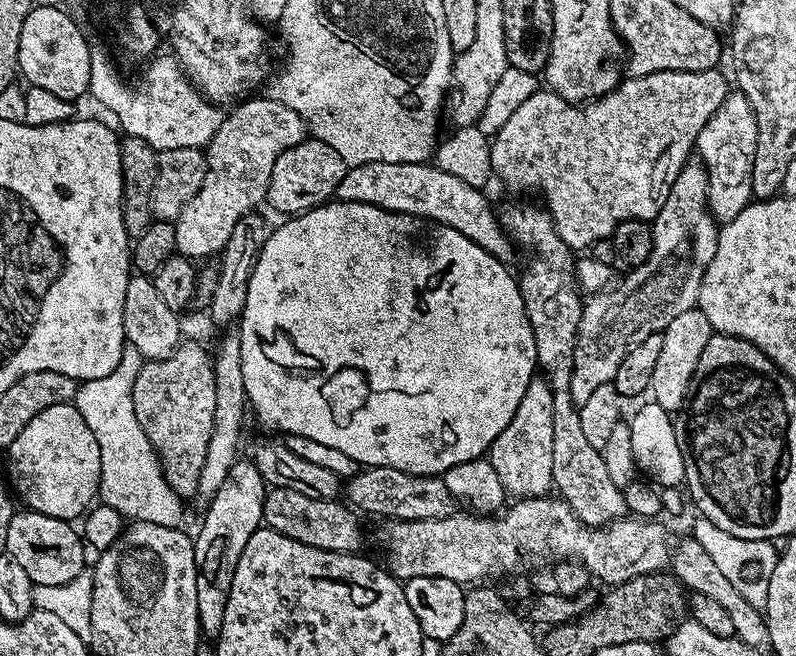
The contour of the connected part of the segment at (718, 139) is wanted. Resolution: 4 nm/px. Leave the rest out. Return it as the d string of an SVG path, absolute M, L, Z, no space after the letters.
M739 90L729 91L728 97L712 115L710 122L702 126L702 134L698 134L695 147L699 160L703 162L705 170L708 171L708 208L712 212L712 217L721 225L729 224L731 220L738 218L738 214L742 214L742 210L746 210L746 206L753 203L752 159L757 142L758 122L754 118L754 110L750 102Z

